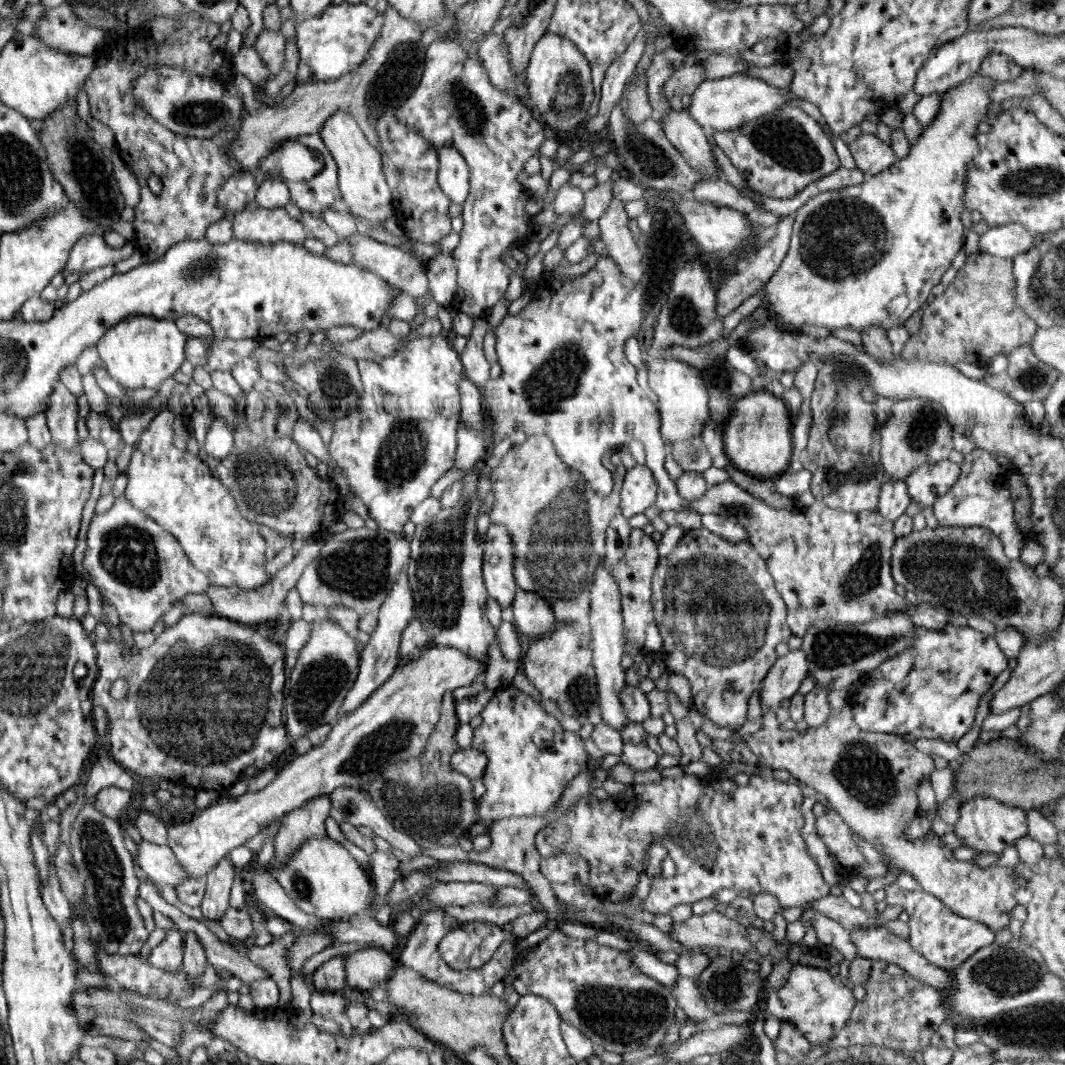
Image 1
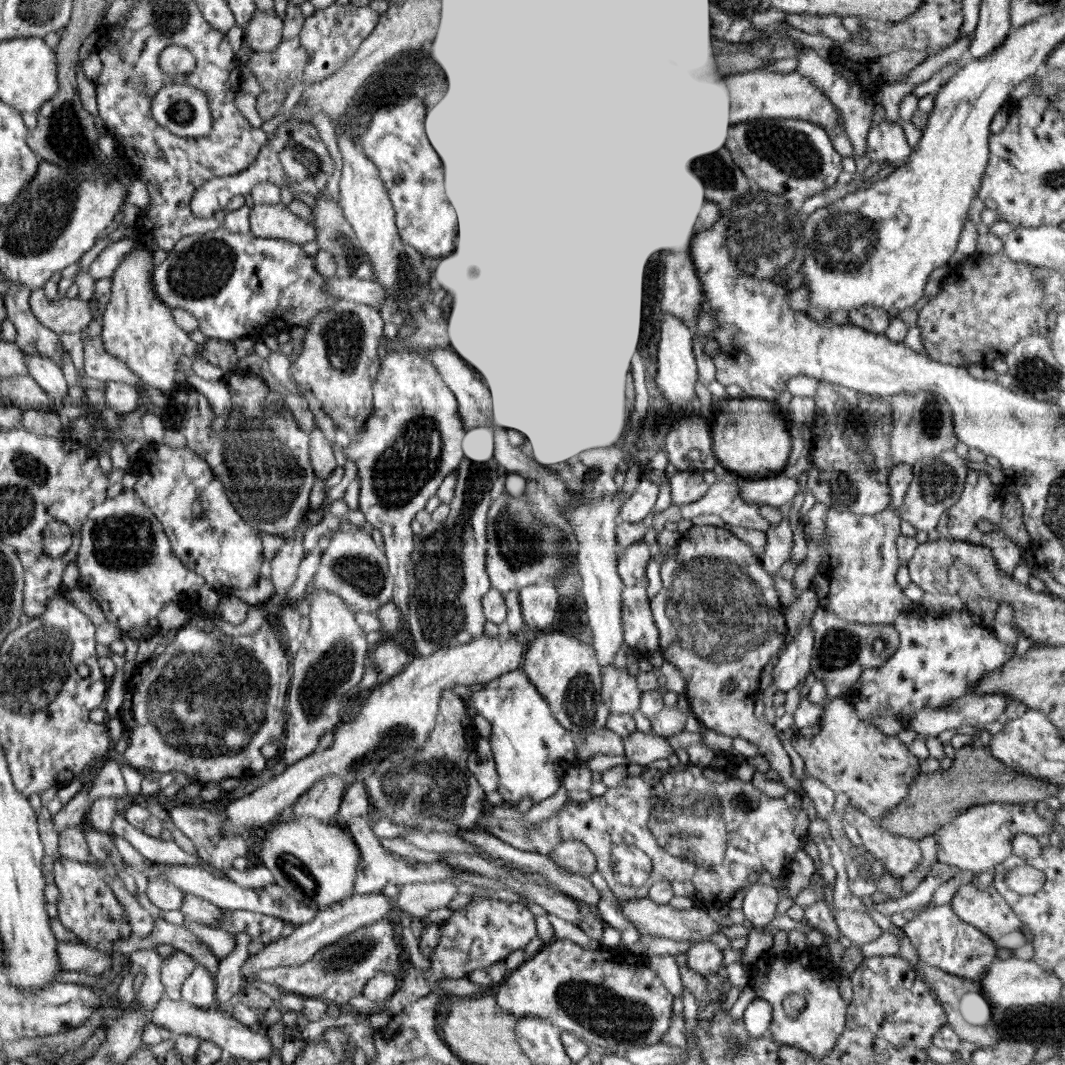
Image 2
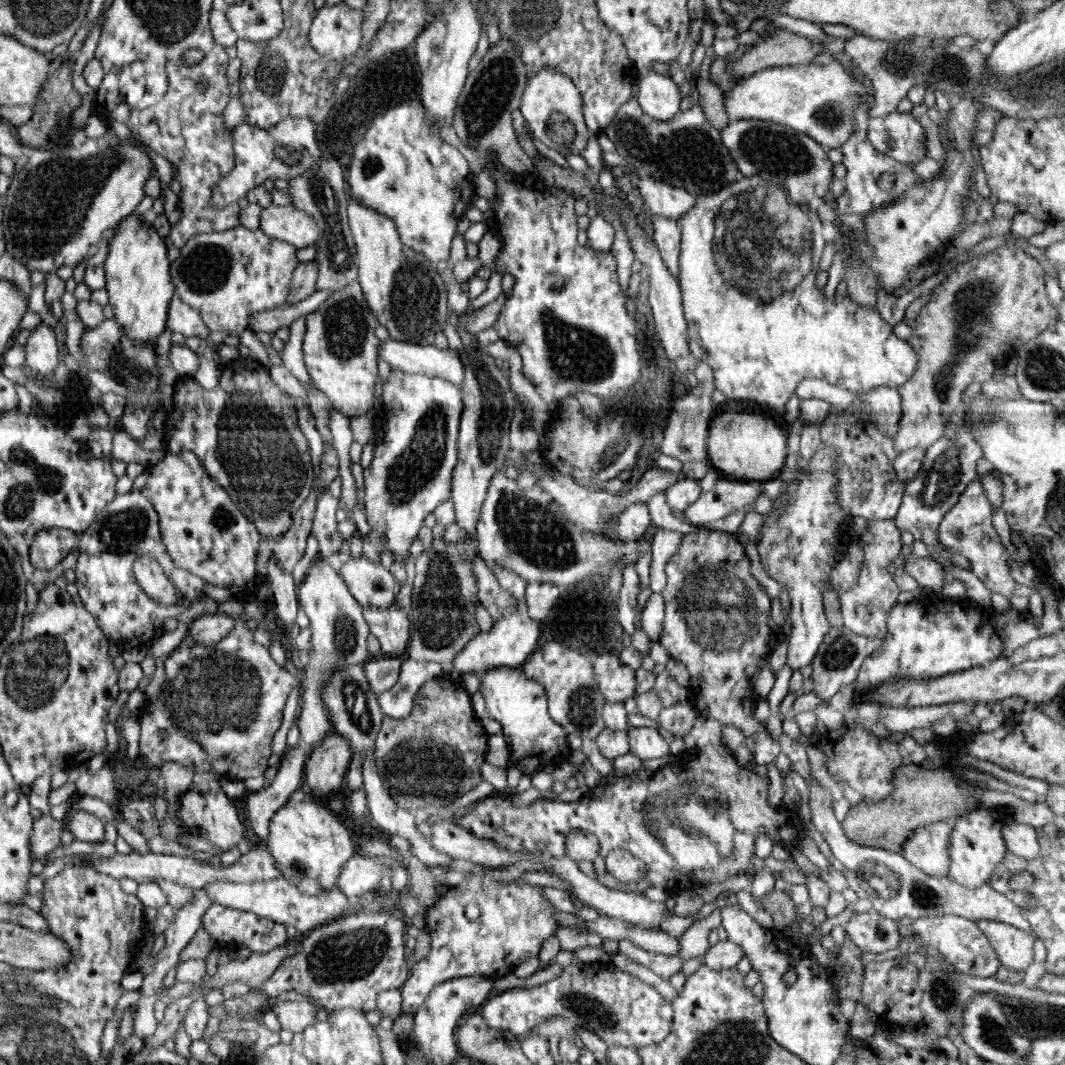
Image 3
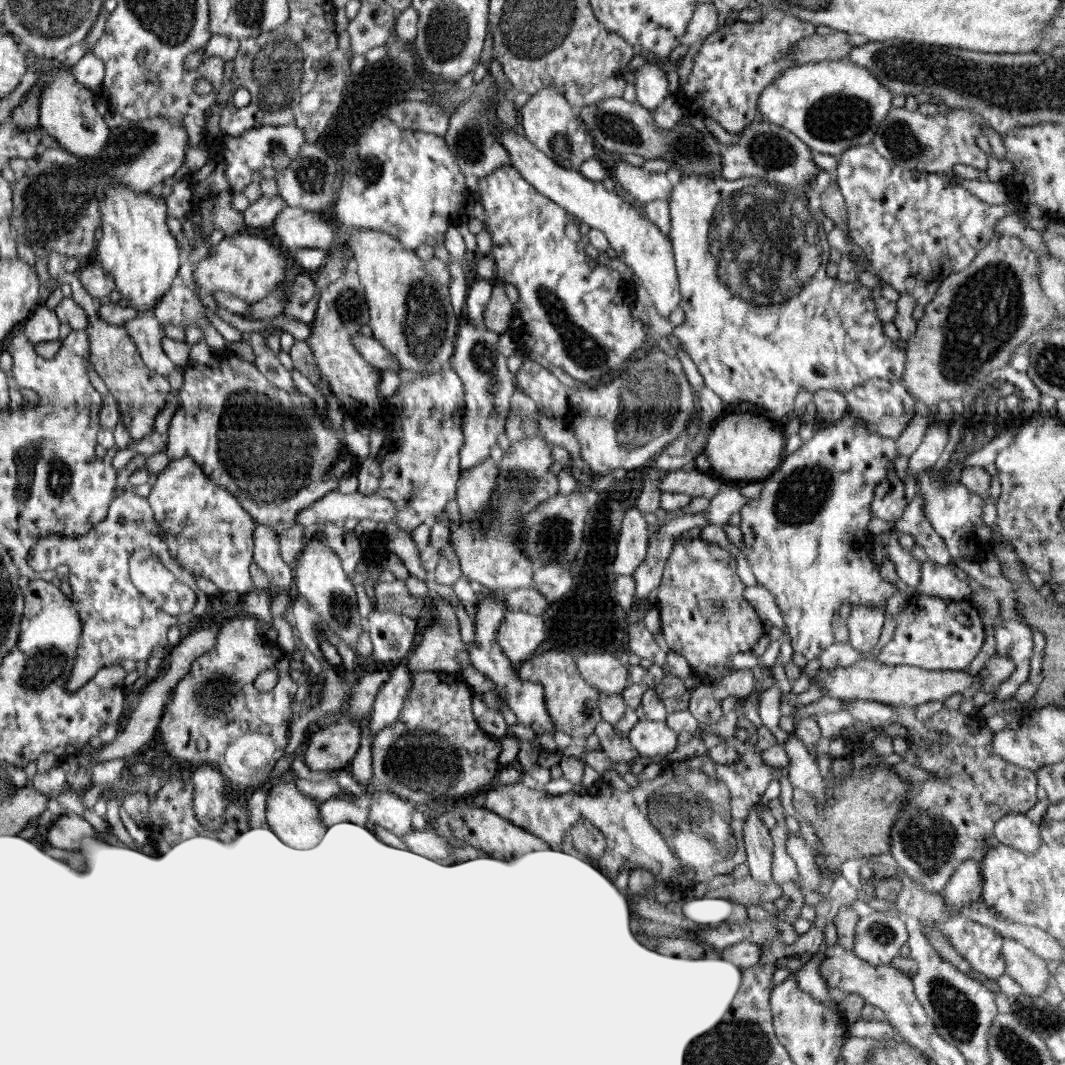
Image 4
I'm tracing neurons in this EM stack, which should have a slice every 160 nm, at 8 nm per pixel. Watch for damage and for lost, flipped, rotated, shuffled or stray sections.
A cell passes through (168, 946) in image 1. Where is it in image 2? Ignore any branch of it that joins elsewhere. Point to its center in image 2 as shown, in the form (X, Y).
(176, 968)

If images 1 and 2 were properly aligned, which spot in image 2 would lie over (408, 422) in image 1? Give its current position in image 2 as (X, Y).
(408, 422)

